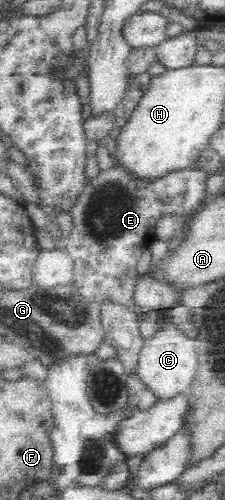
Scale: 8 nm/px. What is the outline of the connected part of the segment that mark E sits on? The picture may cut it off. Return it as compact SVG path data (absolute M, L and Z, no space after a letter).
M113 166L107 170L100 171L96 177L94 177L88 184L82 194L80 194L79 202L76 202L74 208L71 211L71 218L73 222L73 230L70 232L70 236L64 240L64 248L72 255L74 262L74 269L71 282L71 288L77 291L83 297L83 300L88 302L95 302L96 304L119 304L132 310L136 305L136 285L138 285L138 274L136 273L136 267L139 266L138 261L142 258L142 253L146 251L149 246L149 242L154 238L152 228L156 225L156 221L160 220L162 216L166 214L180 214L182 216L191 217L202 208L202 204L208 200L208 178L209 173L205 170L194 166L190 169L172 171L170 174L166 174L165 177L158 178L157 181L143 181L137 178L131 177L123 168L119 166Z

